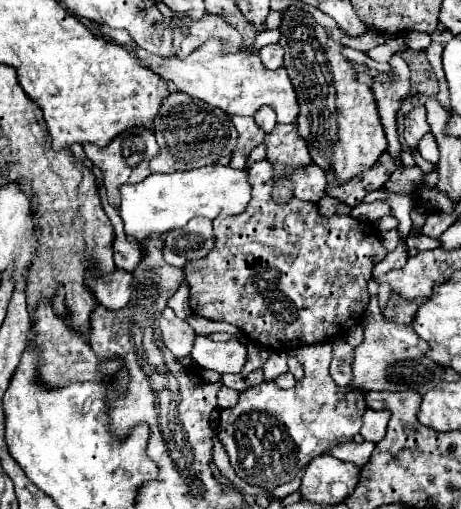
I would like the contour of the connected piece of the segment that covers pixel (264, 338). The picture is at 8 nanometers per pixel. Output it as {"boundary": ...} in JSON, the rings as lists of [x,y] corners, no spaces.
{"boundary":[[[266,159],[252,163],[252,167],[248,169],[248,181],[252,185],[252,199],[248,203],[248,207],[240,213],[240,215],[218,215],[214,219],[214,233],[216,233],[216,245],[210,251],[210,255],[196,259],[196,261],[188,261],[184,267],[186,273],[186,281],[190,285],[190,309],[192,313],[210,319],[210,321],[226,321],[236,325],[242,333],[246,333],[246,337],[258,345],[264,345],[266,349],[272,351],[290,351],[296,349],[300,345],[312,345],[312,343],[320,343],[320,341],[330,341],[336,335],[346,335],[346,331],[352,325],[358,325],[364,317],[366,305],[370,301],[370,295],[366,291],[368,281],[372,279],[372,269],[376,265],[376,261],[382,261],[386,257],[386,249],[382,247],[378,235],[372,231],[372,227],[366,223],[366,227],[360,227],[362,223],[358,219],[354,219],[352,215],[332,215],[332,217],[324,217],[318,213],[318,207],[310,201],[302,201],[298,197],[292,197],[286,203],[276,203],[272,199],[272,189],[274,189],[274,171],[270,167],[270,163],[266,163]]]}

